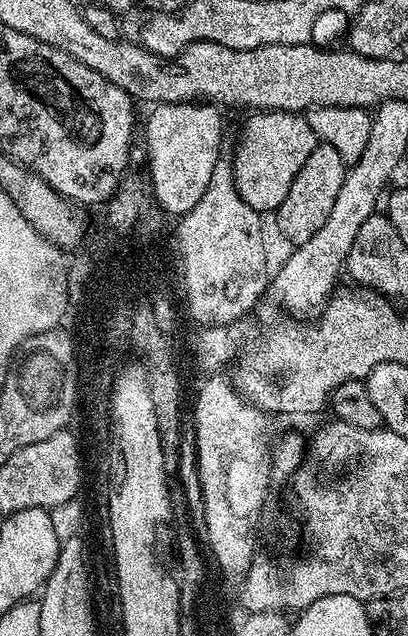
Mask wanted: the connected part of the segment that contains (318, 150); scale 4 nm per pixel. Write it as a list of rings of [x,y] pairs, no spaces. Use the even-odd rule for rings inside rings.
[[[317,142],[314,153],[310,153],[302,169],[298,169],[298,175],[290,185],[290,193],[286,193],[286,201],[282,201],[280,208],[274,212],[276,227],[286,242],[299,245],[309,241],[310,237],[322,228],[333,211],[333,204],[341,191],[345,172],[346,164],[342,157],[338,157],[338,152],[330,145]]]

